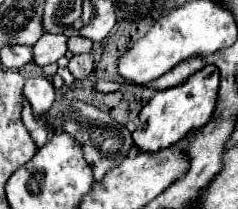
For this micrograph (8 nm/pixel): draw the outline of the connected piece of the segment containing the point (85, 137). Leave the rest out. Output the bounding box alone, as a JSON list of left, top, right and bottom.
[43,98,133,180]

